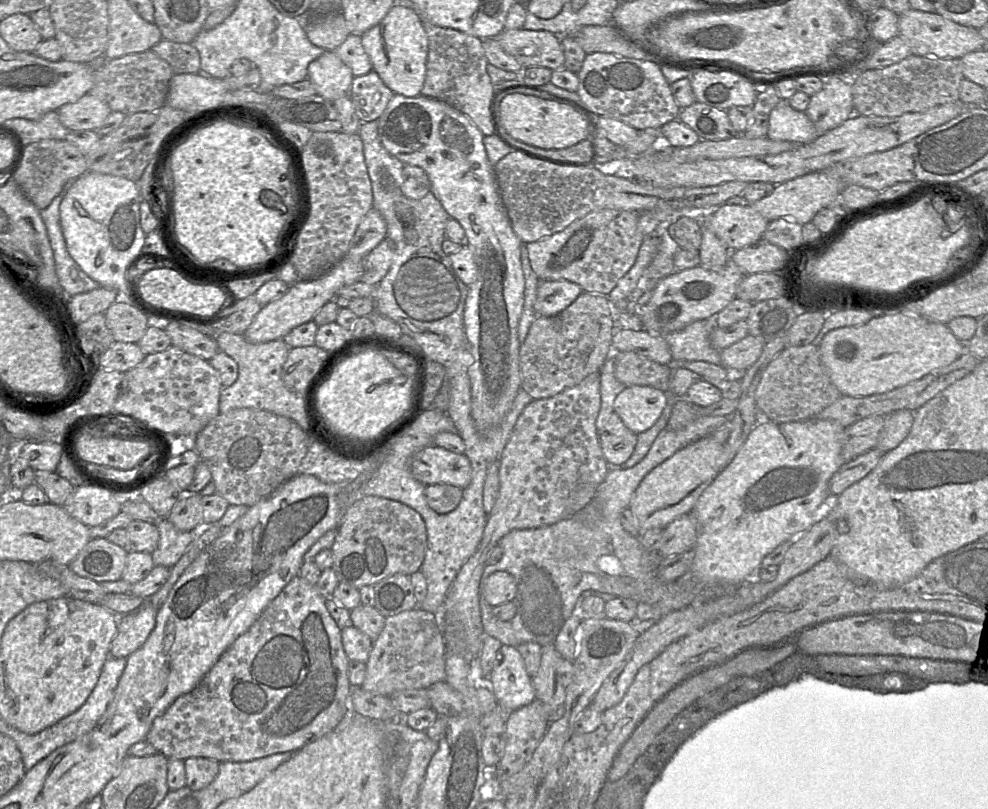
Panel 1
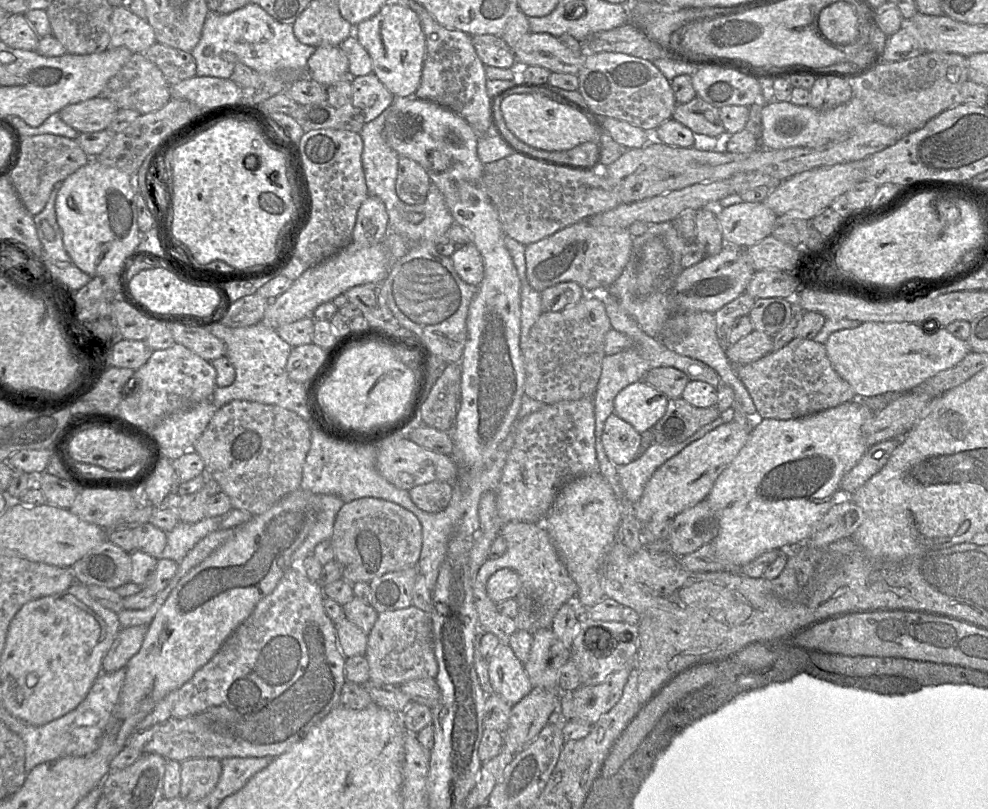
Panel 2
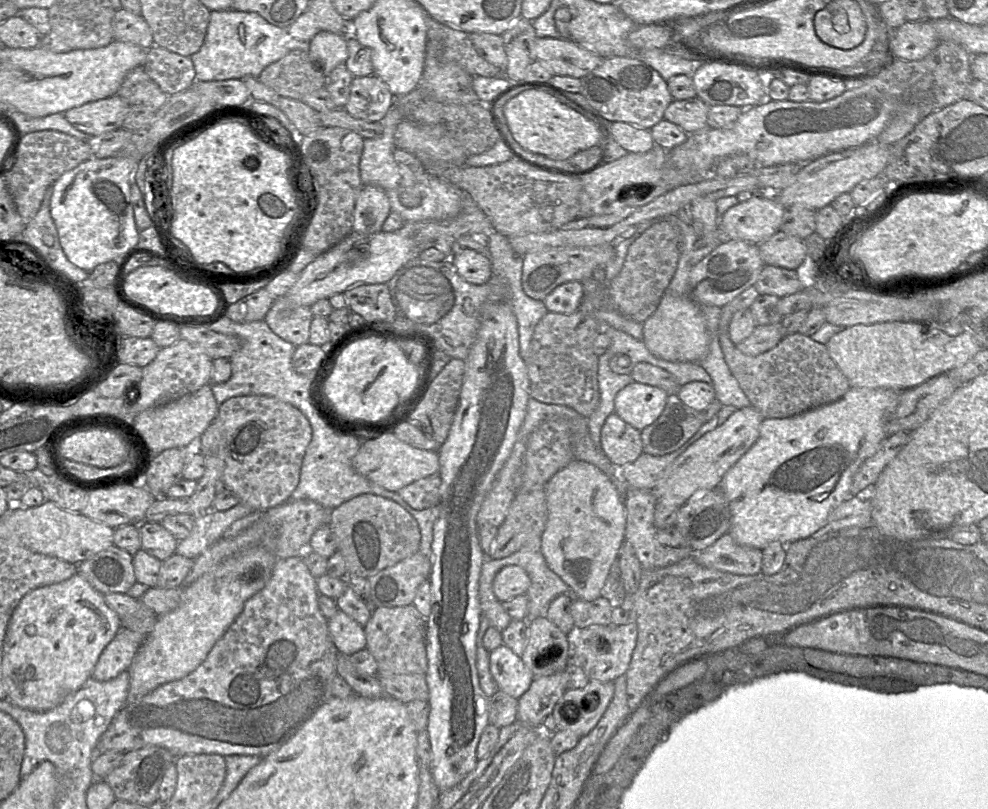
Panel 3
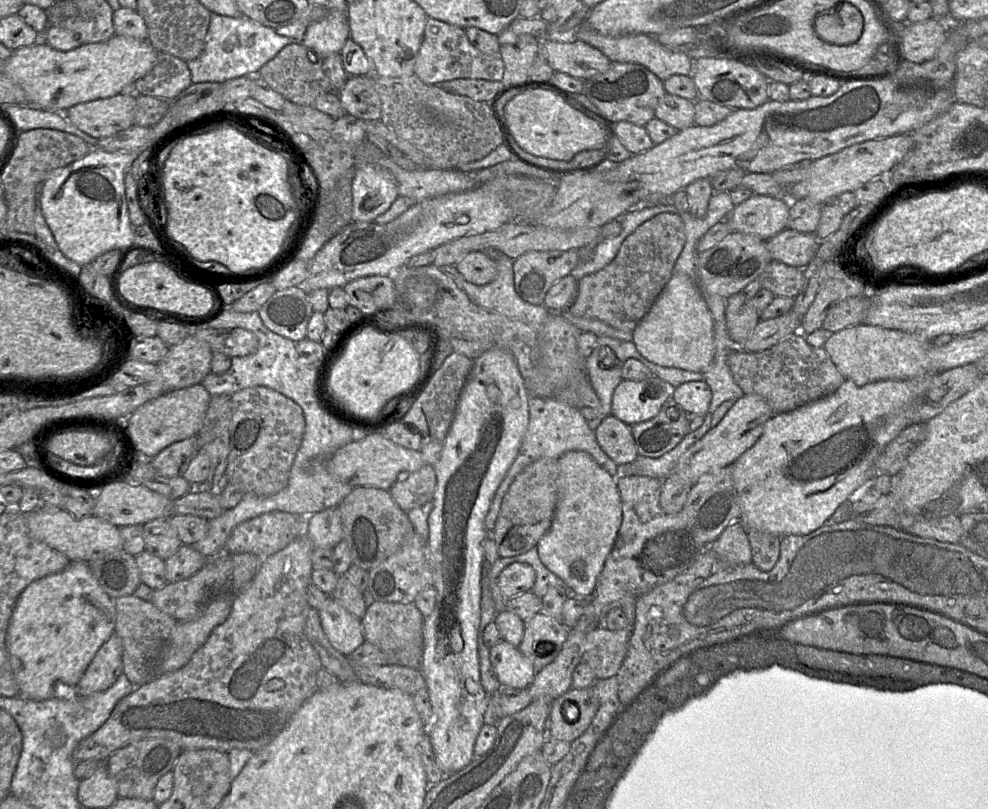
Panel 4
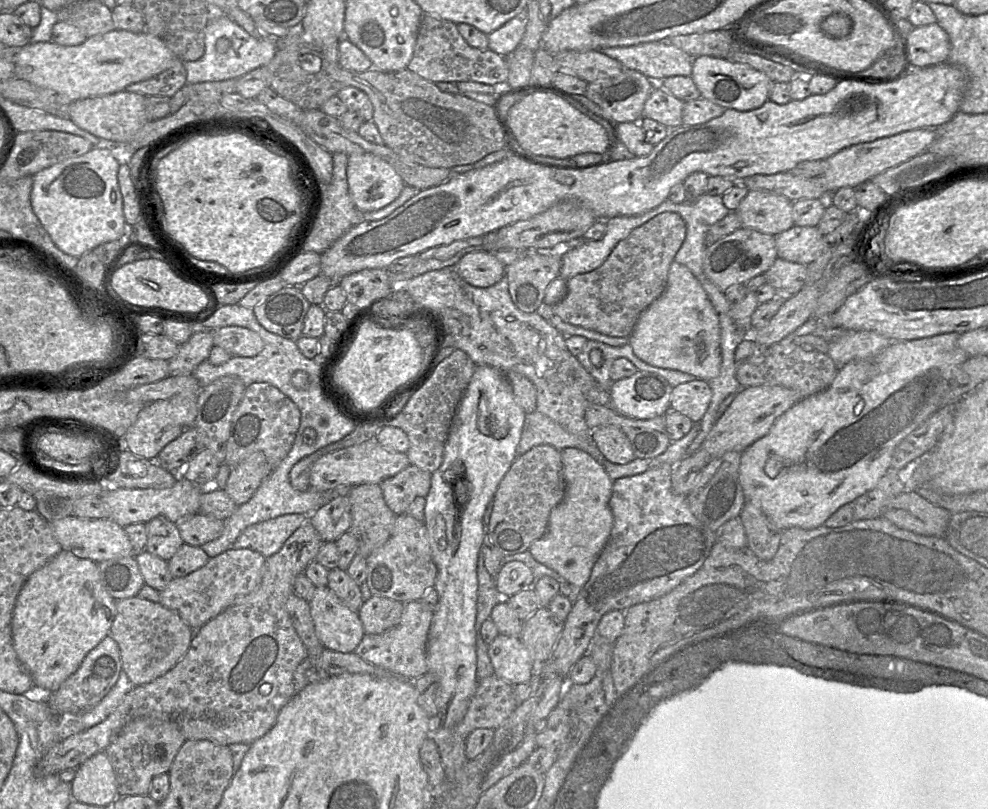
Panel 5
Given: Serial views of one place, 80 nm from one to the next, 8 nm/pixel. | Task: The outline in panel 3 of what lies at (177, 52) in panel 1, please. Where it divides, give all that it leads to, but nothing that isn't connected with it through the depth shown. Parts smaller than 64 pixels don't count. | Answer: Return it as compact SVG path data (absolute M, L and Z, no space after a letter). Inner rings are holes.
M155 45L147 50L143 68L168 96L190 89L195 82L195 69L190 57Z

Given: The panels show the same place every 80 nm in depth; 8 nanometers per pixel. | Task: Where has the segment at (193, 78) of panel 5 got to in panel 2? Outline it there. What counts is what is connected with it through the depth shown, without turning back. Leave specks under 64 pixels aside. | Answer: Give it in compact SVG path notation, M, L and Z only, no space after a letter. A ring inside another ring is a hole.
M248 4L230 14L210 11L199 43L191 52L196 62L196 76L231 79L237 64L243 64L258 74L270 73L283 68L306 70L310 56L316 47L301 43L294 35L293 25L276 21L259 5Z

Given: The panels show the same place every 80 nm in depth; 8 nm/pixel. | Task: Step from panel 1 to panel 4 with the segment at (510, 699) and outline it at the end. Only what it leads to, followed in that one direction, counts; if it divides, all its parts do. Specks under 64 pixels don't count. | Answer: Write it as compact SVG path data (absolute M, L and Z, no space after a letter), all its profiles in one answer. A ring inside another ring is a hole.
M502 639L490 647L489 651L491 663L502 687L529 687L536 670L518 647Z

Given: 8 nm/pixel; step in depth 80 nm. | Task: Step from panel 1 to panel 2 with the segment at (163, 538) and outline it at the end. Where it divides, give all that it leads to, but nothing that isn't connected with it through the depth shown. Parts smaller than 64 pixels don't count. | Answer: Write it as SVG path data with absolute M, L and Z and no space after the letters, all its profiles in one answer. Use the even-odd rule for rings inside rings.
M208 517L196 523L179 522L167 532L167 544L161 559L170 559L178 564L194 546L211 532L219 529L222 517Z

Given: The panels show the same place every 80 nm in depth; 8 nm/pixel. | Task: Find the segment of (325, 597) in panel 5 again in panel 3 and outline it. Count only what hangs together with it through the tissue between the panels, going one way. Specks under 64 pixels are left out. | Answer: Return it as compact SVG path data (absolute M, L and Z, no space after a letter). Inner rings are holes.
M340 609L328 619L328 628L340 654L350 656L366 648L364 627Z

